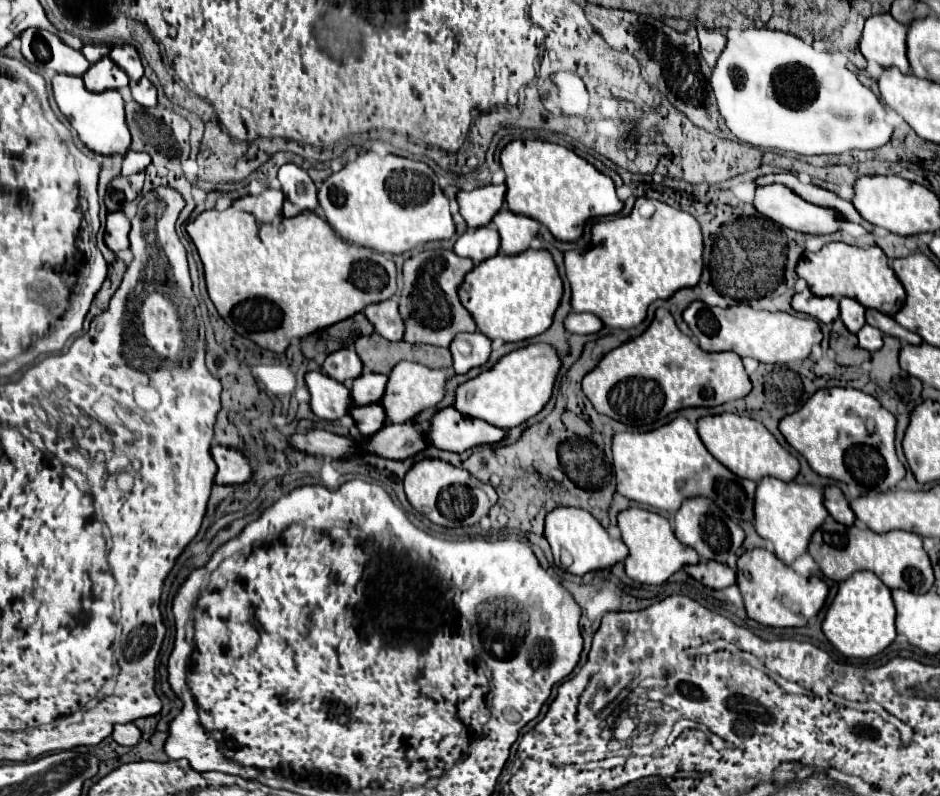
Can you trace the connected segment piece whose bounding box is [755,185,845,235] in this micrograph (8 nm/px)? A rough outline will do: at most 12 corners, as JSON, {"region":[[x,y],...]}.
{"region":[[785,185],[757,187],[755,207],[775,223],[831,235],[845,219]]}

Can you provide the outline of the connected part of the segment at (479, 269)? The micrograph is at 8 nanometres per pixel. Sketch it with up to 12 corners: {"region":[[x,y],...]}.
{"region":[[551,253],[475,265],[459,299],[489,339],[525,341],[563,293]]}

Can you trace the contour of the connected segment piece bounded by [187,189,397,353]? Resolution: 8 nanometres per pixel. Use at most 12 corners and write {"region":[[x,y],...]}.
{"region":[[265,189],[187,223],[235,333],[293,337],[395,295],[395,263]]}

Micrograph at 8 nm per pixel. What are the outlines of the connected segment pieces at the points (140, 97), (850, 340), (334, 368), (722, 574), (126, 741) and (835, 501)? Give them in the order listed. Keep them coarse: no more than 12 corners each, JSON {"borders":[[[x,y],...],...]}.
{"borders":[[[147,77],[131,85],[133,99],[143,107],[157,105],[157,89]],[[841,319],[831,323],[831,349],[839,365],[861,365],[871,353]],[[351,349],[327,355],[325,375],[339,383],[361,375],[363,363]],[[699,561],[683,569],[709,589],[735,583],[723,563]],[[133,723],[115,725],[111,737],[119,745],[131,747],[141,739]],[[837,485],[825,487],[823,503],[835,521],[853,525],[855,515]]]}

